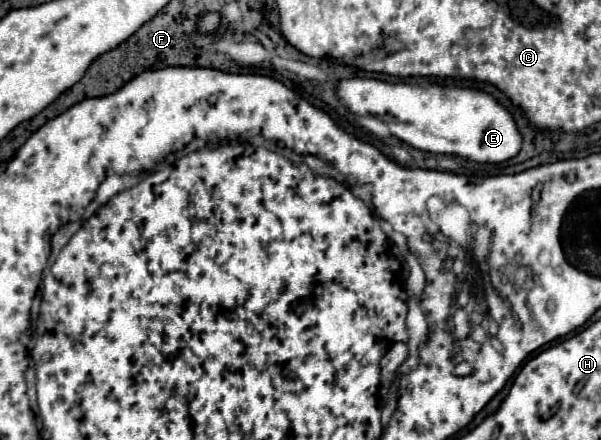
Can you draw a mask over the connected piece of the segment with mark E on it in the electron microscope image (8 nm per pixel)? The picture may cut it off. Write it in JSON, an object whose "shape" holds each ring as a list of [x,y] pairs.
{"shape":[[[343,78],[335,84],[335,94],[353,114],[383,118],[395,138],[423,152],[499,164],[517,156],[521,148],[521,134],[509,110],[481,90],[441,86],[421,90],[415,84],[391,84],[375,78]]]}

